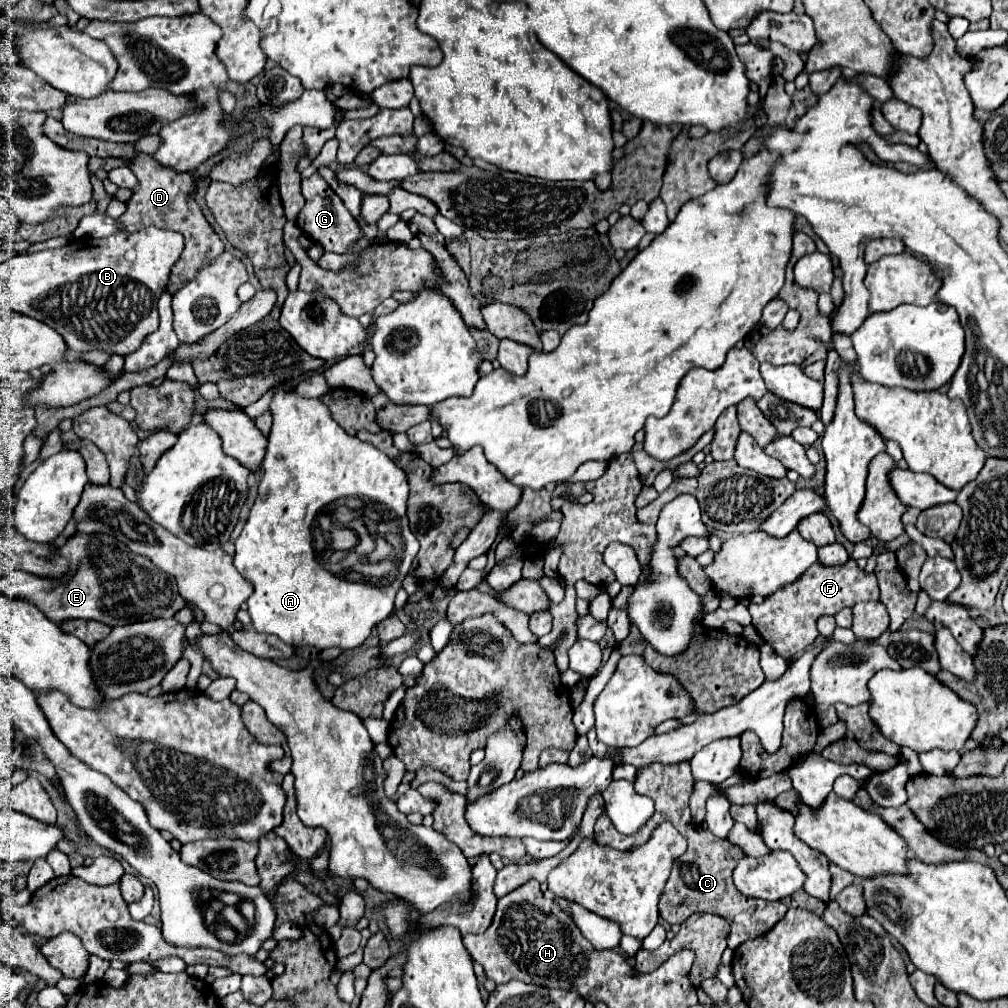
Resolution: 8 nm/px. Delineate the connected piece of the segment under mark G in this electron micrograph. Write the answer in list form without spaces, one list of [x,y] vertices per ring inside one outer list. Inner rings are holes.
[[[317,172],[301,180],[301,192],[305,198],[305,206],[299,212],[297,226],[303,230],[303,234],[319,242],[325,252],[347,252],[347,248],[361,236],[361,228],[357,226],[357,220],[351,216],[351,212],[345,208],[345,204],[341,204],[341,198],[329,188],[329,184],[325,184],[325,180]]]

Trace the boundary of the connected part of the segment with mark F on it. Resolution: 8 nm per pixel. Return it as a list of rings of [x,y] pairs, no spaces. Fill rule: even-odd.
[[[849,558],[841,566],[823,566],[815,562],[801,578],[797,578],[789,588],[779,590],[777,596],[765,598],[761,604],[749,604],[749,612],[753,618],[753,628],[779,656],[785,660],[793,658],[797,652],[803,652],[813,640],[819,636],[815,622],[823,614],[835,614],[841,608],[853,608],[859,602],[877,602],[879,600],[879,584],[873,572],[865,572],[857,566],[853,558]]]

